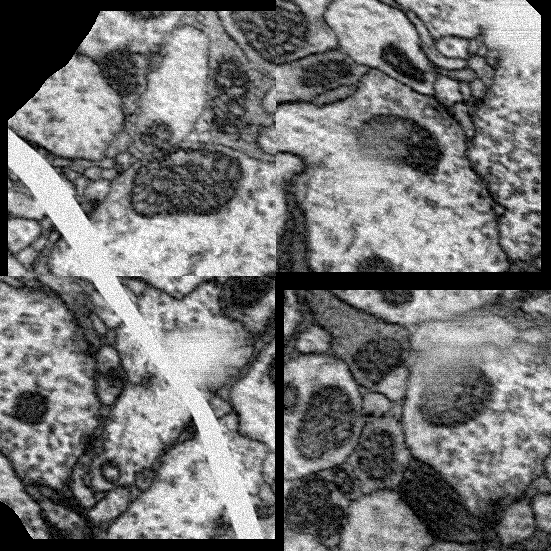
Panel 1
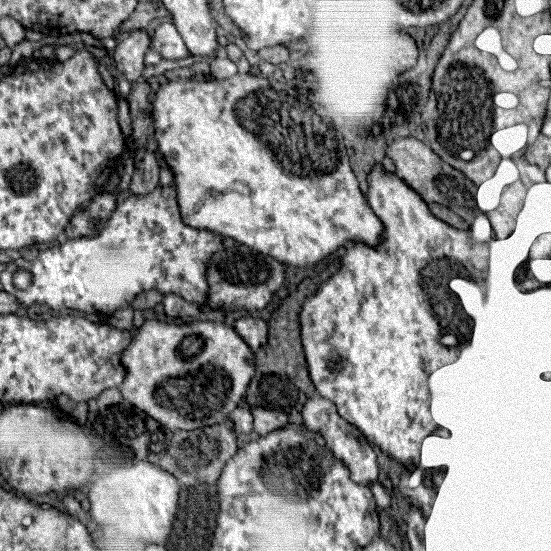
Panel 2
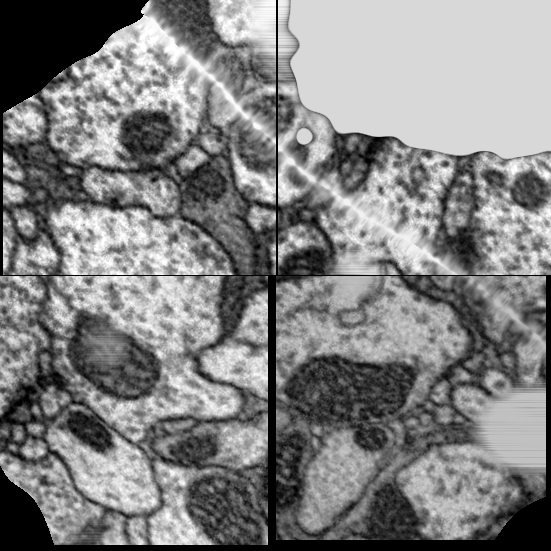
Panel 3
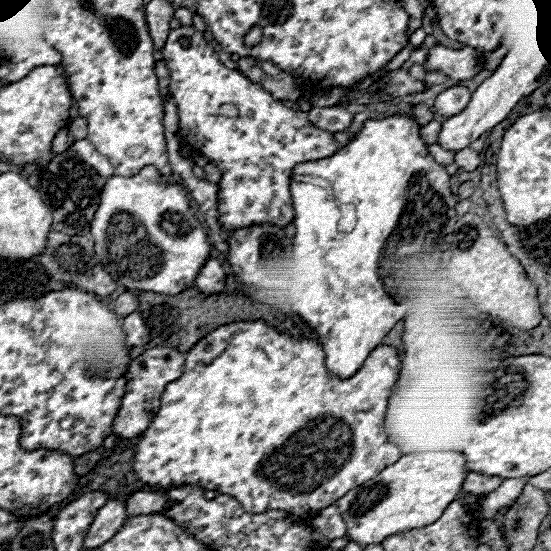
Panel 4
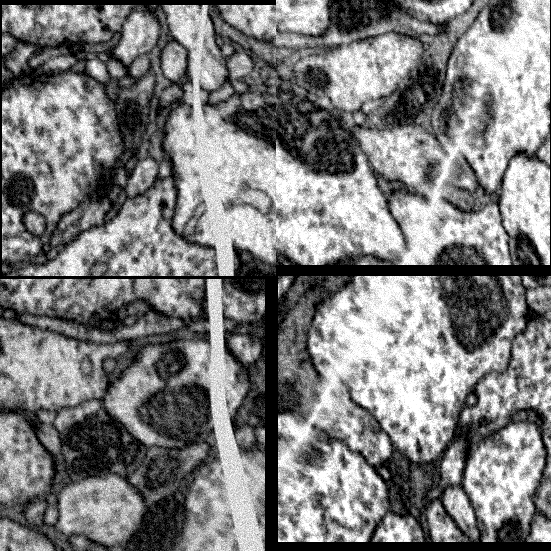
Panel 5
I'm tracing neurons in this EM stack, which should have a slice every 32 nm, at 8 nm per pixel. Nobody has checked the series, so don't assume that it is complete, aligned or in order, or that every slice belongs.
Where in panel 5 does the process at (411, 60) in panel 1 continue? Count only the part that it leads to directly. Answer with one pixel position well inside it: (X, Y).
(534, 210)

